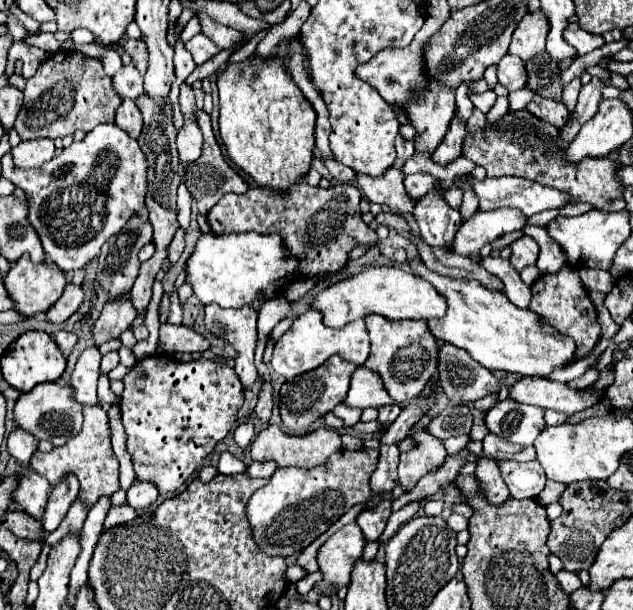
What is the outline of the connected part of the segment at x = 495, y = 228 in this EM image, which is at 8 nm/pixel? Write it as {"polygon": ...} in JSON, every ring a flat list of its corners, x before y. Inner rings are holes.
{"polygon":[[489,210,489,212,477,212,473,218,469,218,459,232,455,234,455,240,449,244,449,250,465,256,473,262,481,262,481,248,497,240,499,236,521,230,525,226,527,218,519,210]]}

